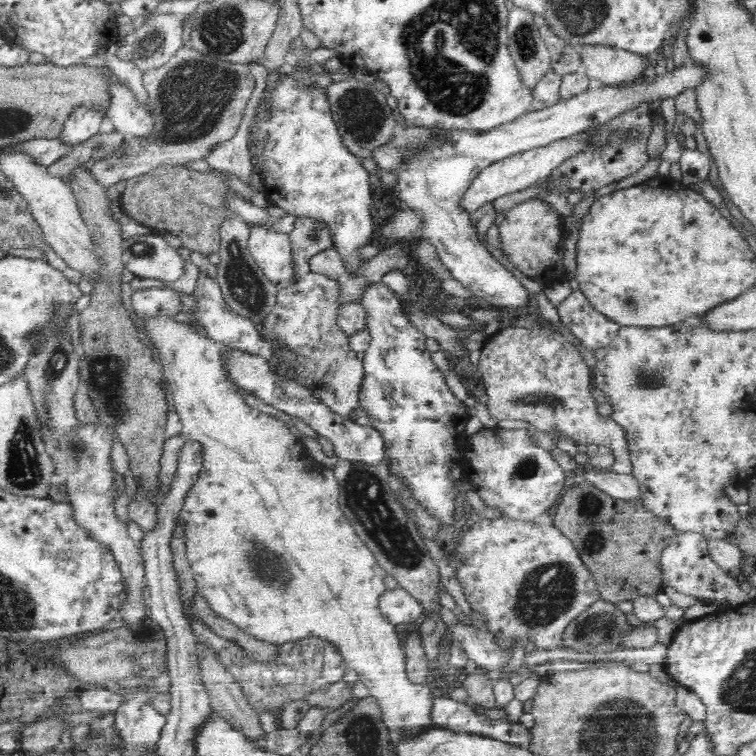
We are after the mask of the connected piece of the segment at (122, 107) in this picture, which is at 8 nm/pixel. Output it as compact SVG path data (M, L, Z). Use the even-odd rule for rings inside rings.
M113 85L110 86L110 88L113 98L107 117L113 121L115 130L136 139L153 138L153 133L155 132L155 121L150 114L146 113L146 111L142 109L142 106L136 100L135 94L129 90L127 86Z

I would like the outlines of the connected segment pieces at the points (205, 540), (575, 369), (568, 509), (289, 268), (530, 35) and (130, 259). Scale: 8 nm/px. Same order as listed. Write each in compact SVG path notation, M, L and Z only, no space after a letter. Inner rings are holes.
M160 316L154 320L142 320L140 323L136 321L136 324L140 327L141 332L150 338L155 350L158 351L156 360L161 363L164 380L170 386L169 390L174 406L182 422L181 434L187 440L195 440L202 448L204 466L202 466L199 474L200 479L192 486L183 502L179 522L183 525L185 532L186 552L197 583L197 592L206 601L208 609L218 617L232 622L238 628L246 631L247 634L270 644L280 646L286 642L294 642L309 637L318 637L332 642L339 649L348 666L358 673L361 682L369 688L369 695L378 701L382 710L382 721L394 738L416 738L420 734L430 731L435 727L433 718L434 692L426 684L414 684L407 677L405 648L402 646L398 634L396 634L396 628L387 622L378 611L378 598L386 592L384 578L388 574L378 566L375 556L369 551L367 545L359 539L355 528L348 522L343 510L339 507L339 486L333 471L329 468L326 471L312 471L312 466L314 466L312 458L306 455L298 439L290 433L288 425L279 418L262 413L256 408L250 408L244 397L229 385L228 379L222 371L219 357L221 344L214 342L206 335L196 334L190 330L188 325L176 321L174 317Z
M510 326L500 329L488 336L486 346L482 348L477 370L480 373L487 394L486 405L489 414L498 420L522 420L540 431L556 436L564 434L576 445L606 445L613 450L615 462L611 466L612 472L632 475L633 468L626 440L626 431L612 420L597 411L597 402L592 393L591 369L586 365L580 351L569 343L564 335L550 328L541 327L530 329Z
M588 481L578 486L572 485L572 488L562 493L559 499L560 501L554 506L555 525L574 543L584 564L594 574L602 600L614 604L622 601L631 602L638 596L655 597L663 590L658 559L662 549L668 546L670 539L676 533L670 522L662 521L656 513L646 509L639 498L617 499Z
M251 226L251 230L247 247L255 265L278 291L293 285L298 276L290 236L272 233L262 227Z
M513 6L508 18L508 44L519 80L532 91L551 69L551 54L539 35L533 14Z
M152 233L123 240L125 271L140 278L173 283L184 274L184 259L176 247Z

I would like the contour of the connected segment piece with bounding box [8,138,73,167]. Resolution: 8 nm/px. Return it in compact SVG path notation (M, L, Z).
M38 138L8 147L26 151L27 154L34 156L35 162L46 167L52 167L56 162L63 160L64 156L73 150L71 145L62 143L59 138Z

